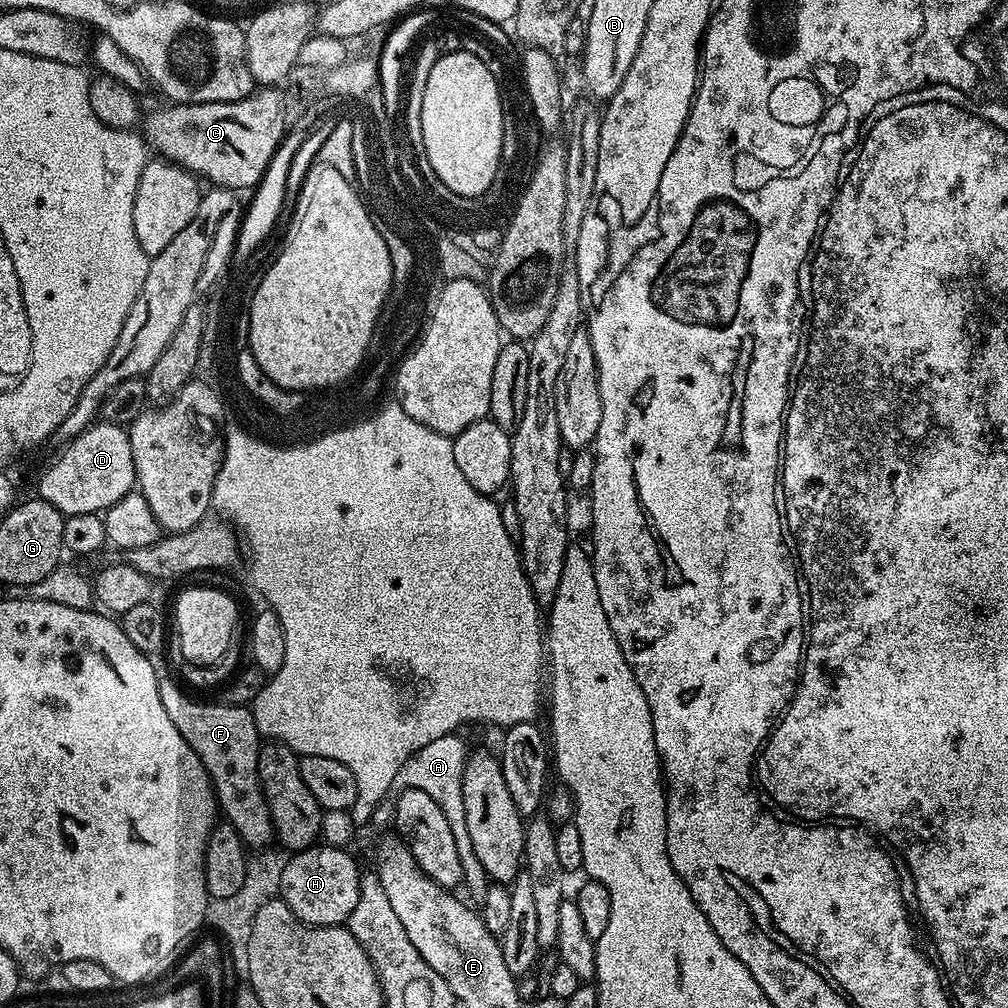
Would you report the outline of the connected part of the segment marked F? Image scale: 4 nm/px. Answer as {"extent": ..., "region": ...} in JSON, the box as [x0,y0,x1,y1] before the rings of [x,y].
{"extent":[160,678,274,849],"region":[[[166,678],[160,680],[160,697],[166,715],[170,717],[170,722],[174,722],[178,734],[186,738],[190,750],[198,754],[202,766],[208,772],[223,819],[232,824],[234,830],[238,830],[249,849],[267,849],[267,844],[273,843],[274,833],[268,803],[258,778],[258,754],[262,737],[251,711],[247,707],[239,708],[223,702],[203,704],[200,700],[191,700],[187,696],[189,693],[177,684]]]}

